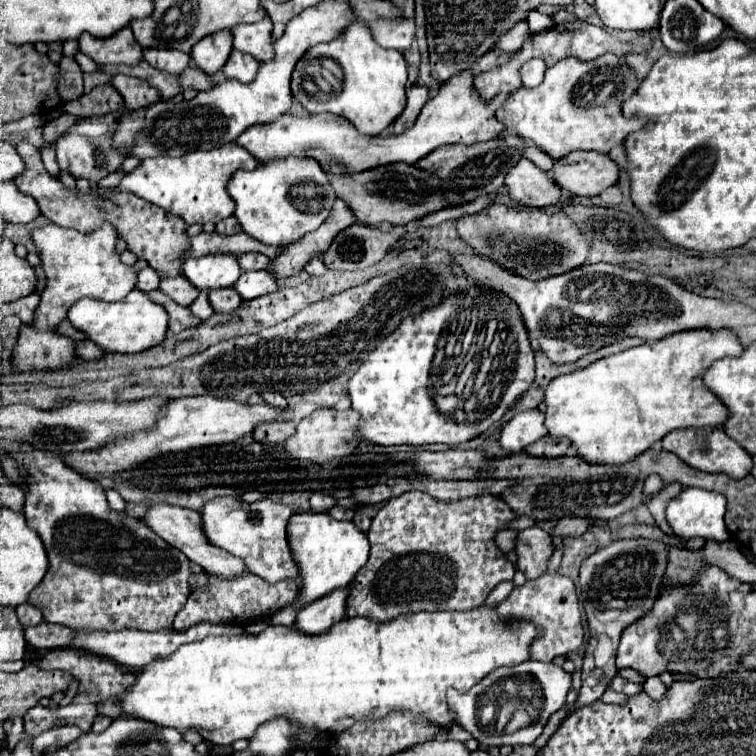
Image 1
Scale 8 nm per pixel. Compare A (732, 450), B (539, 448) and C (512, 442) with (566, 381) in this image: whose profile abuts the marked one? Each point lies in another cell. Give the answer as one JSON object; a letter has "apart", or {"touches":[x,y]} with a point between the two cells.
{"A":{"touches":[689,427]},"B":{"touches":[561,440]},"C":{"touches":[544,422]}}

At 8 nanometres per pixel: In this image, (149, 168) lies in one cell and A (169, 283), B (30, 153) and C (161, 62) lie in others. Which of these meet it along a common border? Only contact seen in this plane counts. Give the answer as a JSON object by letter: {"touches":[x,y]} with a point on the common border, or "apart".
{"A":"apart","B":{"touches":[152,203]},"C":"apart"}

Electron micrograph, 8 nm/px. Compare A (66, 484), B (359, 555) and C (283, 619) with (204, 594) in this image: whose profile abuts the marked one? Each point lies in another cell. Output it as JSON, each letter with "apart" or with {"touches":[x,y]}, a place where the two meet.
{"A":{"touches":[182,608]},"B":{"touches":[298,591]},"C":{"touches":[279,609]}}

